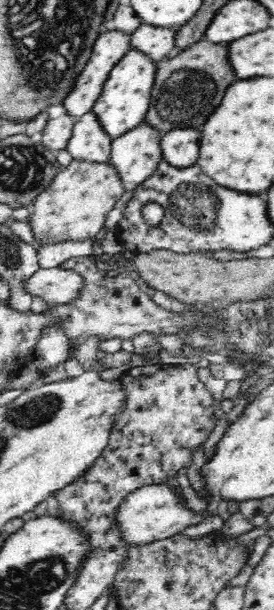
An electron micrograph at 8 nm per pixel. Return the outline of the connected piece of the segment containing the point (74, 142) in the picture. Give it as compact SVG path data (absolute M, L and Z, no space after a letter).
M93 110L75 123L67 151L73 159L109 162L113 141L111 134L103 128L99 114Z

